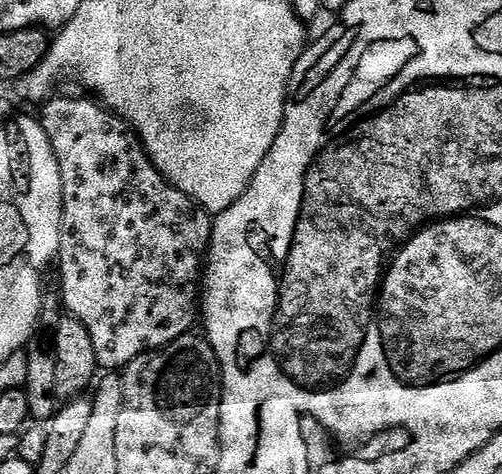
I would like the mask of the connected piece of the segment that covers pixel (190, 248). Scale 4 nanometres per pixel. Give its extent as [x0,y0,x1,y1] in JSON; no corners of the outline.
[39,95,214,371]

